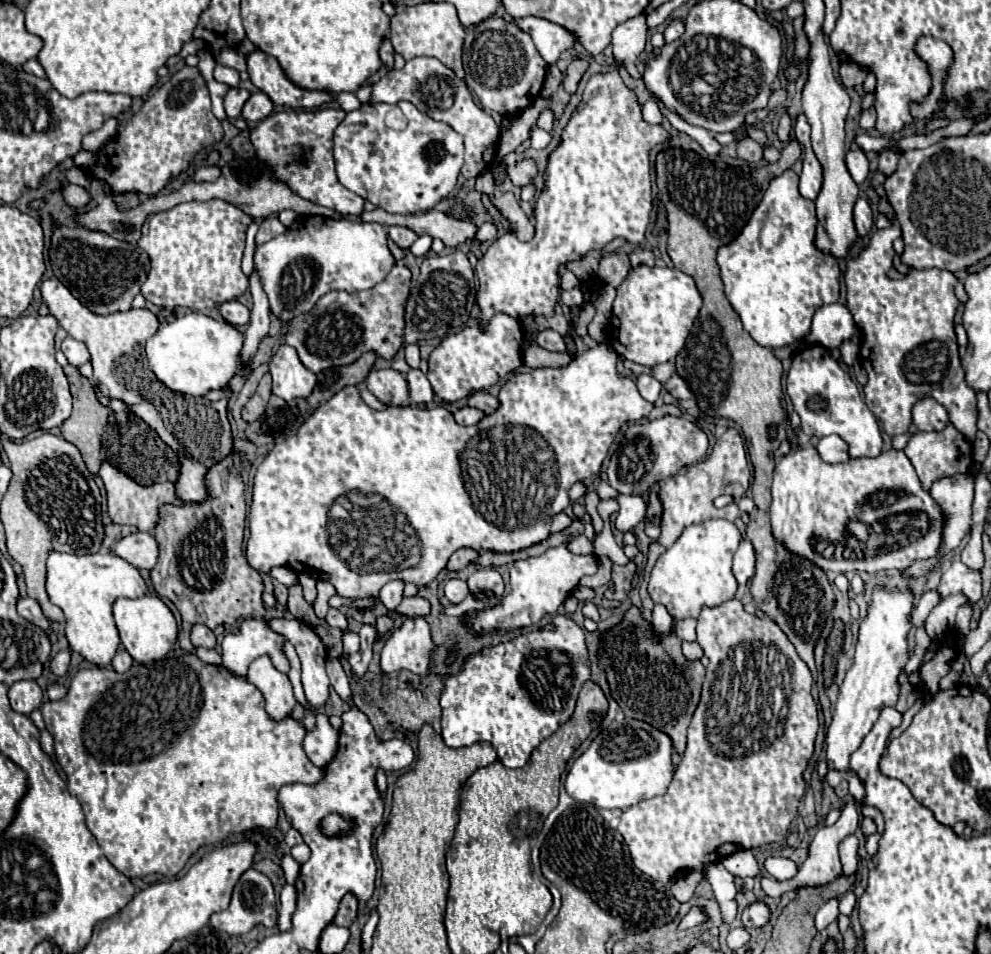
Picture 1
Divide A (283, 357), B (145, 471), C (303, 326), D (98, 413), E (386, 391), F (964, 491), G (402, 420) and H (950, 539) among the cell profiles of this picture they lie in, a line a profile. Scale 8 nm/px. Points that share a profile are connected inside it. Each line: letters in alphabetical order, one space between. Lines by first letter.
A
B D
C
E
F H
G

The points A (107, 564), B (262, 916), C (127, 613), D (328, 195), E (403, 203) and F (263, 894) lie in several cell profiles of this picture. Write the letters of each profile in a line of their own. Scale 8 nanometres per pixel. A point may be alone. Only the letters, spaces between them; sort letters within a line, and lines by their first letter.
A
B F
C
D
E

